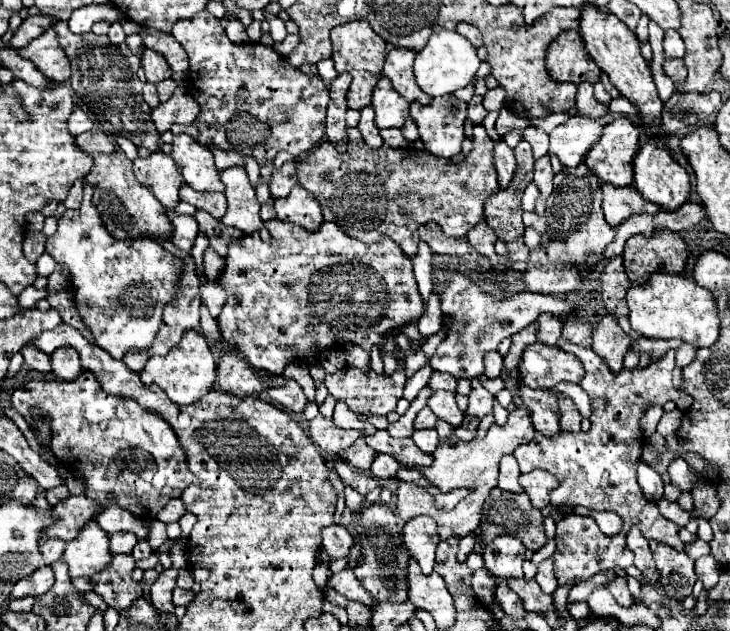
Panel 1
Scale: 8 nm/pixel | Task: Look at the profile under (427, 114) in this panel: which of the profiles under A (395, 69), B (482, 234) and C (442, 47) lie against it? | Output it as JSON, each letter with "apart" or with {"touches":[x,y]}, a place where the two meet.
{"A":{"touches":[422,103]},"B":"apart","C":{"touches":[440,96]}}

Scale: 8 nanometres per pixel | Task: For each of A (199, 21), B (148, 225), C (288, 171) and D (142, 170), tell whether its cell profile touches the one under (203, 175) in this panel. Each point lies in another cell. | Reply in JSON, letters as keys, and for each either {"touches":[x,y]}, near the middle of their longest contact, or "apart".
{"A":{"touches":[202,143]},"B":"apart","C":"apart","D":{"touches":[178,168]}}

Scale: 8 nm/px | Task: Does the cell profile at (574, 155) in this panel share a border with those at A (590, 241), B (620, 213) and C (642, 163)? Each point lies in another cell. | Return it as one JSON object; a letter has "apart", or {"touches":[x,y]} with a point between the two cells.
{"A":{"touches":[575,166]},"B":"apart","C":"apart"}

